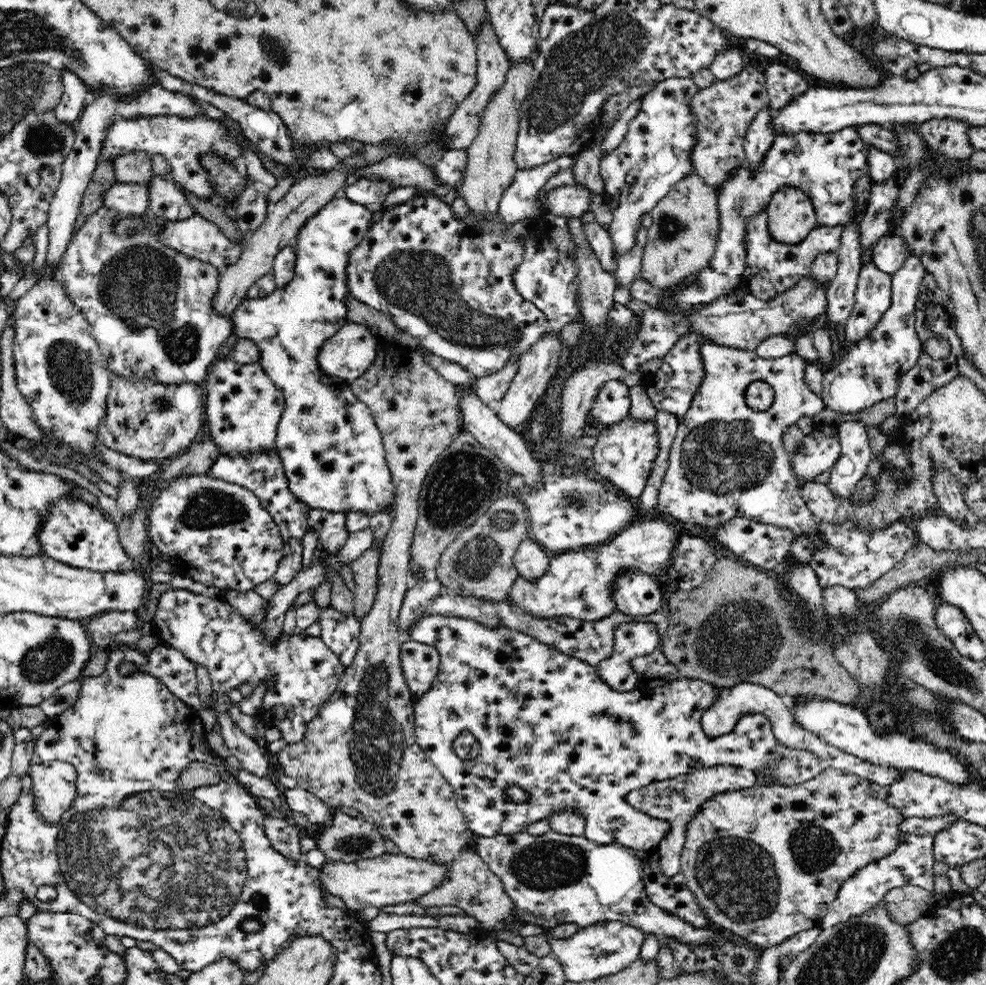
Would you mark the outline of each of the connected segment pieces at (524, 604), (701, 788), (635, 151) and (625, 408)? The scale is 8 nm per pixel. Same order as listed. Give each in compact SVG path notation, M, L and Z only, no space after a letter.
M634 522L634 526L618 534L610 544L557 553L550 558L546 574L540 578L519 576L510 590L510 602L536 618L563 615L578 620L600 621L619 611L613 601L613 590L616 588L616 578L622 573L648 573L661 585L664 583L674 556L674 540L678 536L680 534L674 530L672 522Z
M722 765L700 769L674 779L650 784L642 789L632 790L626 795L626 801L636 810L670 823L670 832L656 847L662 874L670 877L681 872L680 858L687 839L686 825L692 817L695 817L700 807L703 807L704 802L709 801L714 795L722 794L722 792L744 790L744 788L752 788L755 785L755 771L738 766Z
M668 78L658 82L641 98L640 110L628 122L624 140L608 156L600 157L600 175L605 186L602 199L613 214L609 234L618 255L636 247L641 216L651 213L672 185L695 173L690 159L695 134L690 98L698 88L692 78Z
M612 379L599 388L589 414L610 426L629 416L630 405L629 386L623 380Z

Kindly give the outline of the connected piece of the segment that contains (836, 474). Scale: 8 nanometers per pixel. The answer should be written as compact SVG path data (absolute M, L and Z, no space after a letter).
M849 420L839 424L839 442L842 454L830 470L830 490L846 498L857 482L865 477L874 458L868 440L868 425L863 421Z

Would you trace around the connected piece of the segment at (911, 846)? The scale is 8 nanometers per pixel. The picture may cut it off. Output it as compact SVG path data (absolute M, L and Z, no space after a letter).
M946 814L946 816L934 816L934 818L905 818L901 822L901 836L897 849L878 861L872 861L869 865L862 867L852 877L848 877L840 887L837 897L830 905L828 914L824 915L821 929L848 923L851 918L860 914L866 914L866 910L878 906L883 902L885 894L892 888L900 888L911 884L919 886L924 890L933 892L935 856L933 855L934 839L944 829L948 829L953 822L959 818L957 814Z

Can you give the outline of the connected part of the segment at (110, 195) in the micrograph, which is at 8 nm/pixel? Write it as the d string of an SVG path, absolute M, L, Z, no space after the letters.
M114 182L102 198L104 207L120 214L140 215L149 212L150 193L146 184L121 184Z

